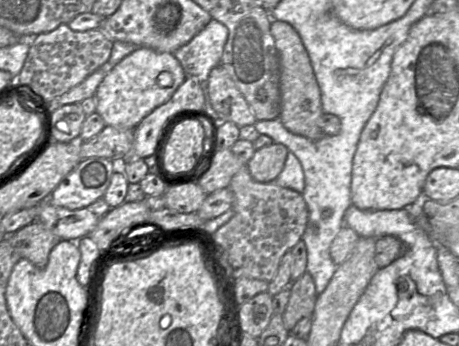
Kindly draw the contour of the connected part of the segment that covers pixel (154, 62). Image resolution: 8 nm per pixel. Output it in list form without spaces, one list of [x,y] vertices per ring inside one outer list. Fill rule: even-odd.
[[[139,47],[115,65],[99,84],[95,93],[96,112],[107,126],[134,129],[155,108],[167,102],[185,79],[173,53]]]

